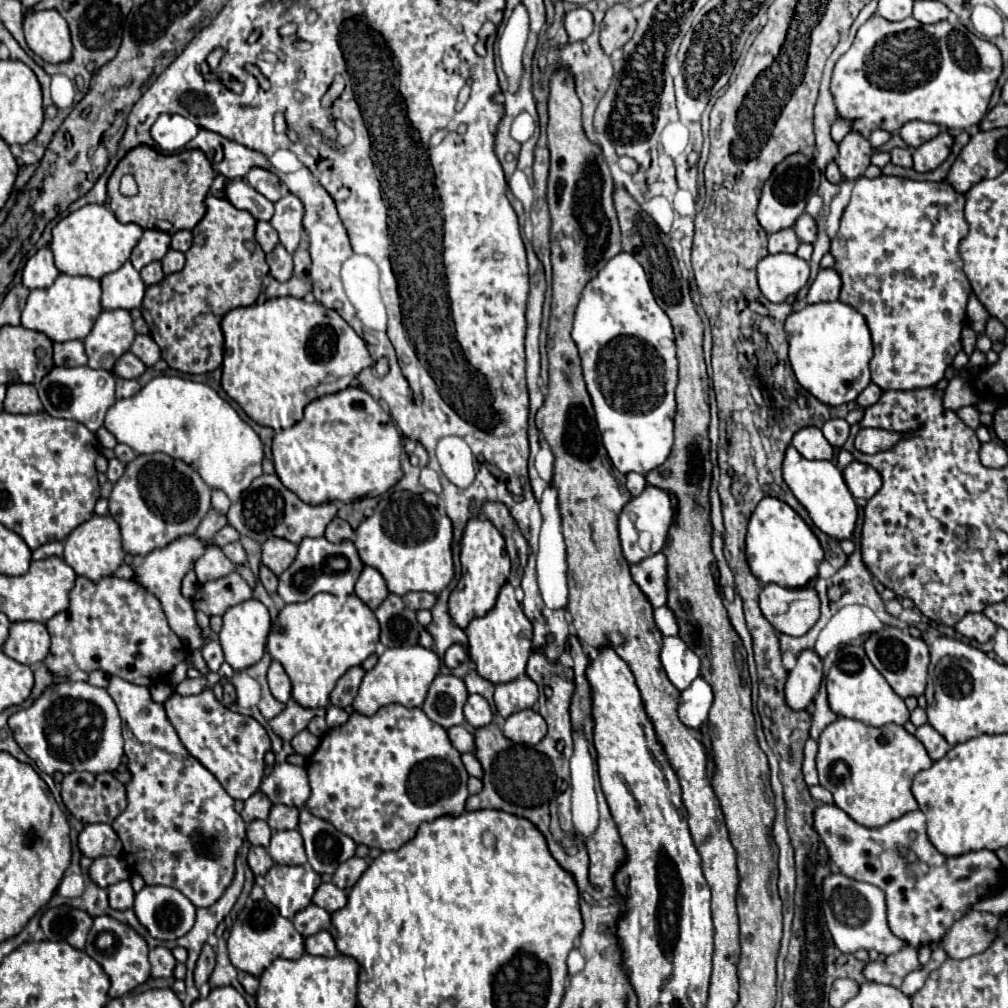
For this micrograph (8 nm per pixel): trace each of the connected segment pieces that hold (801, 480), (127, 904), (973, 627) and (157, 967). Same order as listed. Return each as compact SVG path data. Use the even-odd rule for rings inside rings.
M790 445L786 449L782 473L784 473L786 485L790 487L794 497L806 507L806 511L812 517L816 527L820 527L826 535L830 535L830 537L834 537L838 541L852 535L854 525L856 525L856 517L858 517L858 509L856 509L856 503L854 503L854 495L850 493L850 489L848 489L848 485L846 485L846 481L842 477L842 471L832 461L804 459Z
M118 881L114 885L108 887L108 899L110 899L110 907L112 909L130 909L134 905L134 891L130 881Z
M966 613L958 623L956 623L956 629L970 637L970 639L976 639L980 643L986 643L988 639L994 637L994 631L996 631L996 625L984 615L984 613Z
M154 947L150 949L150 965L152 965L152 977L172 977L176 959L170 949Z

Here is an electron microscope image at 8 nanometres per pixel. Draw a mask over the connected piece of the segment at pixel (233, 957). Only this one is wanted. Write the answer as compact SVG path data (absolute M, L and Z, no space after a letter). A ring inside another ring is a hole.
M262 899L258 903L252 903L252 905L248 903L240 911L240 915L238 915L238 919L236 919L236 923L234 923L232 931L230 931L230 937L228 937L230 961L240 971L246 971L246 973L250 973L254 977L260 977L262 971L274 959L278 959L278 957L300 959L302 953L304 953L304 937L298 935L298 931L294 929L292 921L284 919L278 913L278 909L266 899Z

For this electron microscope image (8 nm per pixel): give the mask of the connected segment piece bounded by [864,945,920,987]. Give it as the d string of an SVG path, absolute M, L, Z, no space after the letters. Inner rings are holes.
M904 945L898 953L888 955L884 961L870 961L864 969L864 975L870 981L900 987L902 979L910 971L916 971L918 967L920 967L920 963L918 963L918 955L916 955L916 947Z

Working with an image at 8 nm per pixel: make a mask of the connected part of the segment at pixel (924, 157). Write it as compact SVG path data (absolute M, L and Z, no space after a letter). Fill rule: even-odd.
M948 131L938 133L934 139L926 141L924 145L916 147L912 151L914 157L914 169L920 173L932 171L938 165L944 163L944 159L950 155L950 147L952 147L952 137Z

